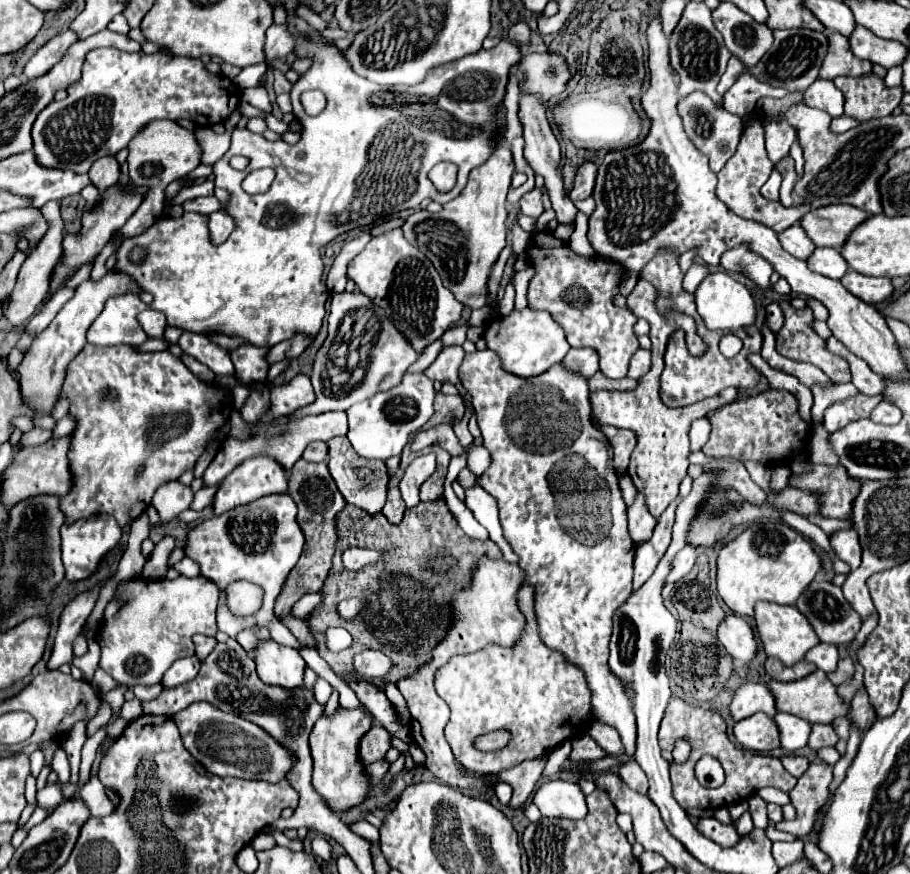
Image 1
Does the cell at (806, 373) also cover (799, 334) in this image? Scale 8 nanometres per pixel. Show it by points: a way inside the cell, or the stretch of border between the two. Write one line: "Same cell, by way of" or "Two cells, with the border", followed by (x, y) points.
Two cells, with the border (776, 334), (776, 350), (783, 357), (793, 361), (816, 365), (831, 381), (834, 381), (834, 384)

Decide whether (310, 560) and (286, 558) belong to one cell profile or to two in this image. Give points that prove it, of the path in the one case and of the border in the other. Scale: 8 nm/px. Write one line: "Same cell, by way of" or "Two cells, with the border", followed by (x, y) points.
Two cells, with the border (277, 617), (274, 614), (275, 599), (279, 596), (288, 574), (299, 562), (305, 544), (305, 536), (297, 523), (298, 509), (296, 503), (287, 492)

